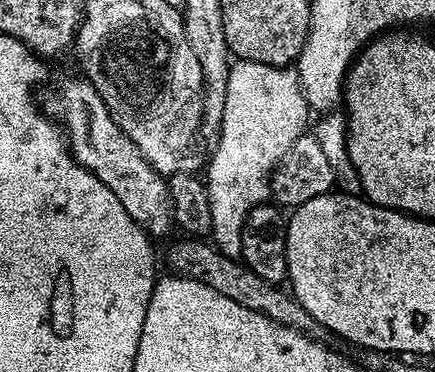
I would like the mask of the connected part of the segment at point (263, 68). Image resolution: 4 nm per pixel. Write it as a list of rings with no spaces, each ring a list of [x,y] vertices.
[[[236,60],[232,64],[221,129],[213,153],[209,155],[204,180],[211,213],[210,238],[226,256],[242,256],[241,233],[245,217],[252,208],[270,198],[275,164],[304,136],[304,129],[311,121],[309,117],[311,110],[294,68],[247,60]]]

